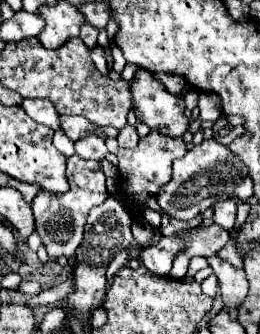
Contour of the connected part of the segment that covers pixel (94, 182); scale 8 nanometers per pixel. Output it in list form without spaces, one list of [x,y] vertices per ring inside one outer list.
[[[72,155],[68,157],[68,163],[66,163],[66,177],[70,183],[70,191],[56,195],[56,193],[48,193],[46,189],[42,189],[32,201],[32,211],[36,217],[36,231],[42,237],[42,243],[50,259],[72,257],[76,253],[82,241],[82,233],[84,233],[84,225],[86,225],[86,217],[90,209],[100,205],[108,197],[100,161],[86,161],[78,155]]]

